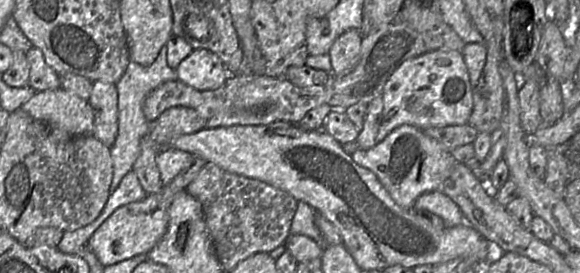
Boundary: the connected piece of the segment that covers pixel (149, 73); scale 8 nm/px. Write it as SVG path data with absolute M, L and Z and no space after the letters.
M165 44L150 66L142 66L130 60L124 74L116 83L118 91L118 133L114 144L110 148L113 161L110 193L116 190L122 178L133 168L139 154L140 142L143 136L149 133L151 122L148 121L143 112L145 98L162 83L177 79L176 69L171 68L167 63L167 46Z

